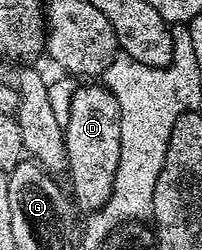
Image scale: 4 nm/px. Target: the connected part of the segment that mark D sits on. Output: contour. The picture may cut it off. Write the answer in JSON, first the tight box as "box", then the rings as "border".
{"box":[64,83,120,214],"border":[[[105,83],[83,84],[86,84],[83,88],[74,89],[71,110],[64,125],[66,172],[70,176],[68,188],[77,211],[93,214],[108,202],[116,178],[116,166],[120,164],[120,106]]]}

